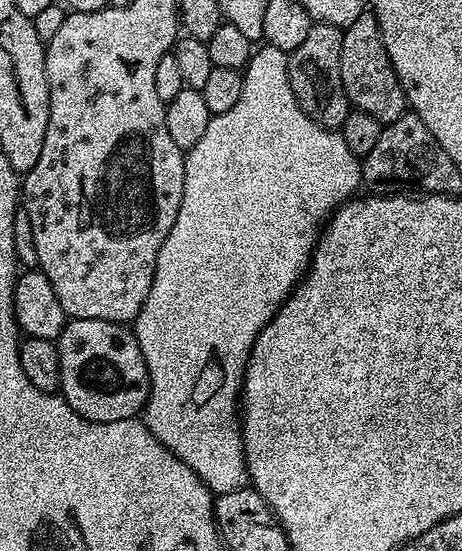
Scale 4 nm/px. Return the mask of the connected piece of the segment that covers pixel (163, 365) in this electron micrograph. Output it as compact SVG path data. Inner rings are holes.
M262 45L262 48L255 50L249 61L246 63L242 71L242 88L240 89L240 101L236 101L236 105L232 105L232 109L228 109L228 113L220 113L219 115L211 115L208 121L208 129L204 129L204 137L200 137L200 141L196 141L196 145L192 145L184 155L186 164L184 165L184 197L180 201L180 213L176 217L176 225L172 225L172 229L168 233L168 237L164 241L164 245L160 249L160 257L156 261L156 273L152 281L152 289L148 289L148 297L144 301L144 305L140 309L140 313L132 321L132 330L136 341L140 345L140 353L146 362L148 369L148 377L150 378L150 396L146 398L146 406L144 408L144 422L146 428L156 436L158 440L167 447L176 457L180 457L180 461L184 461L184 465L188 465L192 469L192 473L196 473L196 477L200 477L200 481L204 481L204 485L215 496L220 496L226 493L232 493L233 490L247 486L248 476L246 473L246 458L244 457L244 449L242 448L242 425L240 422L240 396L242 393L242 378L246 375L246 363L250 360L250 350L256 341L256 337L260 333L260 329L264 329L266 322L281 309L283 303L290 298L295 287L298 286L301 278L306 273L307 267L312 262L314 248L318 246L318 237L322 234L324 224L329 220L330 216L346 202L347 199L355 198L357 187L362 183L362 164L359 156L352 153L352 149L348 149L348 144L344 142L341 130L333 127L321 127L316 121L312 121L312 117L308 117L308 113L304 113L304 109L300 109L300 105L296 101L296 97L292 93L292 85L290 84L290 56L287 52L276 49L269 45Z

